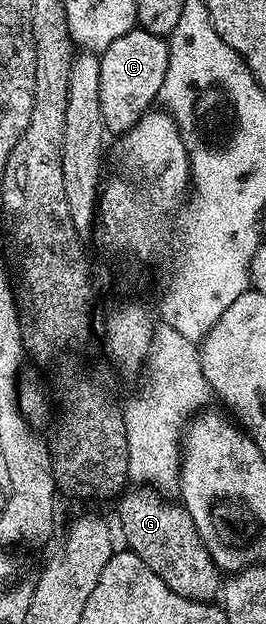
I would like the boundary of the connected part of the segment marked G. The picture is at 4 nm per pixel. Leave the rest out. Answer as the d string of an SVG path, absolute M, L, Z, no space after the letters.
M149 486L132 488L123 491L117 501L118 524L126 539L125 547L135 552L168 590L189 600L213 601L224 580L192 522L192 514L181 503L165 500L161 491Z

